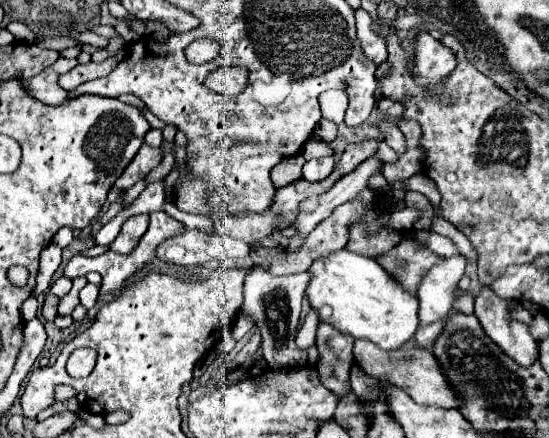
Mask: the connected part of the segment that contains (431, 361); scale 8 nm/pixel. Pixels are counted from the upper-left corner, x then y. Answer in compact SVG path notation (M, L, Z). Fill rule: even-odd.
M355 340L353 356L355 356L355 364L361 366L361 370L367 376L373 376L381 382L391 382L397 388L407 390L407 394L417 404L457 408L457 396L453 396L453 392L449 392L449 384L445 384L445 376L441 376L435 356L429 350L413 344L413 340L409 340L405 346L401 346L397 350L389 350L389 352L379 348L377 344L369 344L369 340Z

